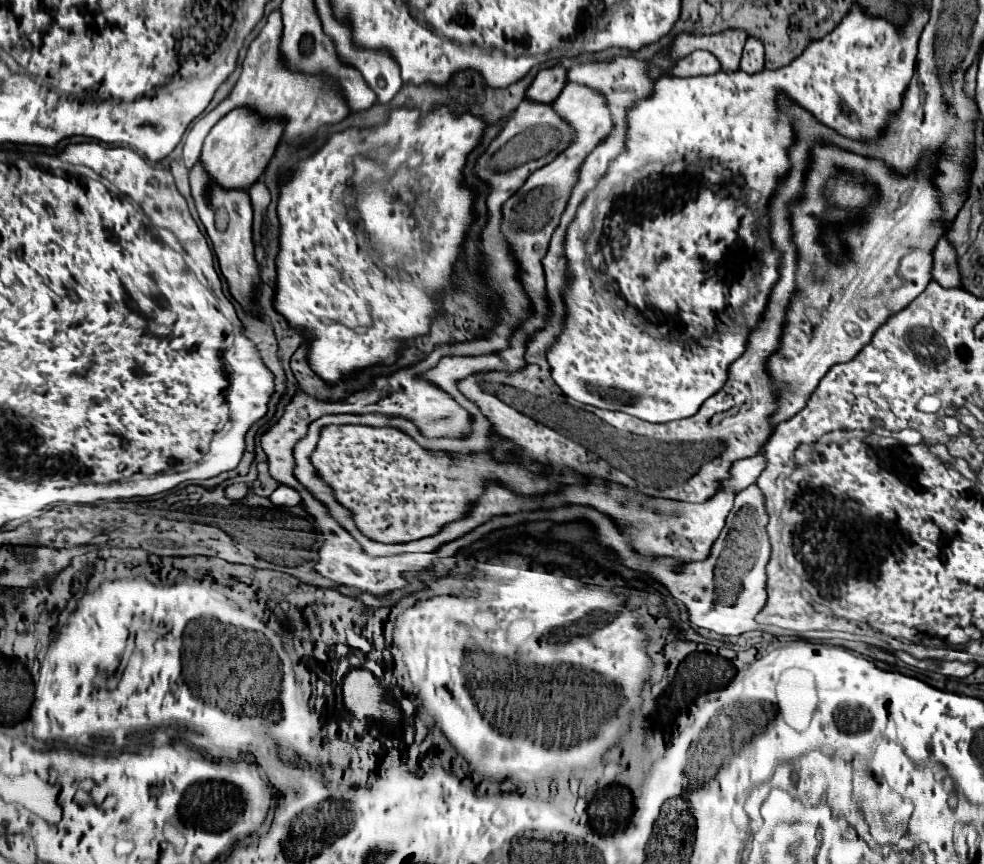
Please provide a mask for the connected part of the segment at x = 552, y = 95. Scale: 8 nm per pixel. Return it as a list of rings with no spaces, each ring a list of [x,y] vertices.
[[[561,66],[541,70],[535,76],[533,84],[527,88],[525,98],[531,102],[543,102],[543,104],[553,102],[559,96],[559,90],[565,86],[563,78],[565,78],[565,68],[561,68]]]

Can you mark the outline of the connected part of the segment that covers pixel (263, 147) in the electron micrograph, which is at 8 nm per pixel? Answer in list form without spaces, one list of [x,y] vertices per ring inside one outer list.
[[[233,110],[221,122],[217,122],[209,136],[205,138],[203,150],[201,150],[201,166],[207,170],[209,178],[225,188],[225,190],[241,190],[261,176],[267,162],[273,156],[273,150],[277,148],[277,142],[283,134],[283,122],[279,120],[261,120],[257,114],[251,114],[251,110]]]

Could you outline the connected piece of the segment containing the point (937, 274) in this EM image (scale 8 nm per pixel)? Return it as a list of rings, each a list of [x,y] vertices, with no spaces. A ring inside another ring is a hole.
[[[951,222],[945,228],[945,234],[939,238],[939,242],[933,248],[931,280],[937,282],[943,288],[963,288],[959,266],[957,266],[957,252],[955,252],[953,244],[947,238],[949,230],[951,230]]]

